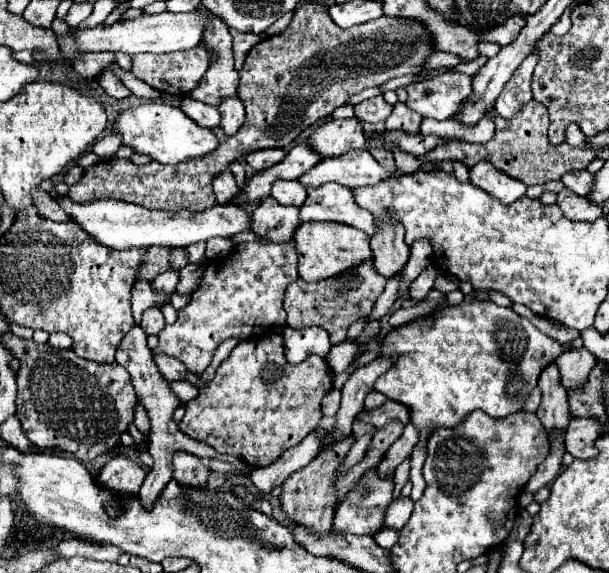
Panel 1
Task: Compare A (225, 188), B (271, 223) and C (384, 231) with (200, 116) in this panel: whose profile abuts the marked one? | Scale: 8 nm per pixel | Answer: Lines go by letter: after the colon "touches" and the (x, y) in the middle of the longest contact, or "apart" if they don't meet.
A: apart
B: apart
C: apart

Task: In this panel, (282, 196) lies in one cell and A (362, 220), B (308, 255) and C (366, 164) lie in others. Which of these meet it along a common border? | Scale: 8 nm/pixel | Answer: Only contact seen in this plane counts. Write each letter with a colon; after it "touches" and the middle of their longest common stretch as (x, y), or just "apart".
A: touches (305, 198)
B: apart
C: touches (302, 183)

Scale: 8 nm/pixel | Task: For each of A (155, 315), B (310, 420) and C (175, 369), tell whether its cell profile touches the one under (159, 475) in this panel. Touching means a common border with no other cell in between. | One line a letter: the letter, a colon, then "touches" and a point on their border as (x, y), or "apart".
A: touches (142, 329)
B: touches (212, 447)
C: touches (158, 368)

